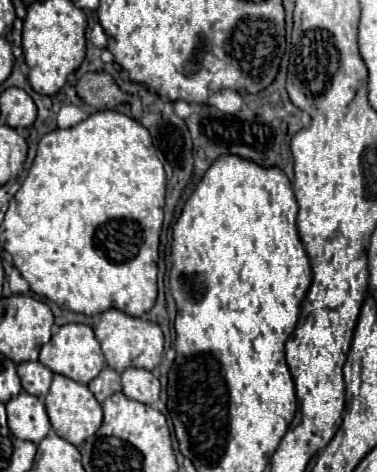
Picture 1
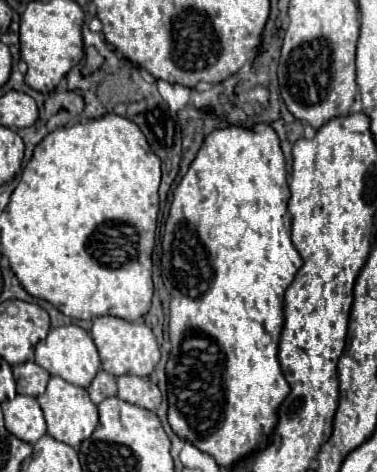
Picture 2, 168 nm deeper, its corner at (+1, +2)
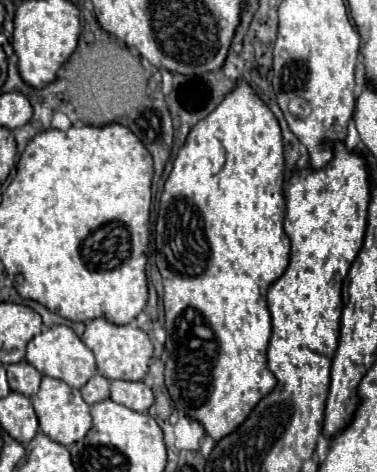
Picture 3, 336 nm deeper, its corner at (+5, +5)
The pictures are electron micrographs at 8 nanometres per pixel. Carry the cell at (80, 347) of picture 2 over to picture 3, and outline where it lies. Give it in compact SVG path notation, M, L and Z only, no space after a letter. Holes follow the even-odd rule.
M52 326L44 328L38 336L34 336L28 342L26 348L26 360L42 374L52 376L62 382L66 382L72 388L82 388L94 374L96 374L96 362L92 350L74 334L68 326Z

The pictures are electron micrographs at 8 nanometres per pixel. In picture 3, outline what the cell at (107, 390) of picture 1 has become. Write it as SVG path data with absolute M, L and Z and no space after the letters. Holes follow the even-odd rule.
M96 374L88 380L86 386L80 388L80 394L82 394L84 402L92 406L92 404L96 404L100 400L106 400L110 396L110 382L104 376Z

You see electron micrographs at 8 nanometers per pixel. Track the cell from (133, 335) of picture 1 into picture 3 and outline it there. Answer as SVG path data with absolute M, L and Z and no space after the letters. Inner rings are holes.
M96 318L96 320L86 322L86 332L82 340L94 352L100 376L108 380L130 380L130 382L142 380L146 376L154 346L148 334L142 332L140 328L130 326L130 324L116 326L116 324L110 324L106 318Z

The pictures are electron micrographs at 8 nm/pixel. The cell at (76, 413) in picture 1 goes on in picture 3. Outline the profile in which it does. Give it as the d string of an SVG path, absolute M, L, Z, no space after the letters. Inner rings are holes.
M44 376L38 394L32 398L36 416L38 416L38 424L40 424L40 432L44 432L48 438L56 440L58 444L70 446L78 440L82 440L86 436L86 432L92 428L92 416L90 416L90 408L88 404L82 400L80 390L70 388L66 382Z

